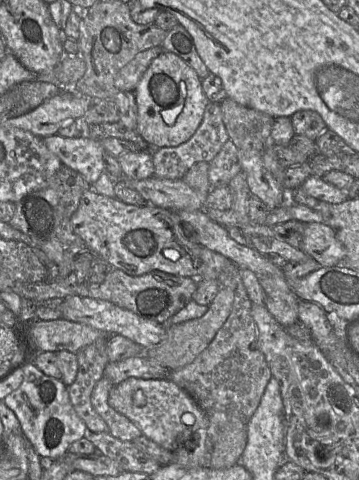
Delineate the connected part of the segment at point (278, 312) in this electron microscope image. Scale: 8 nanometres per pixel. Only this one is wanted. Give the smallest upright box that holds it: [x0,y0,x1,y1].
[257,276,299,327]

